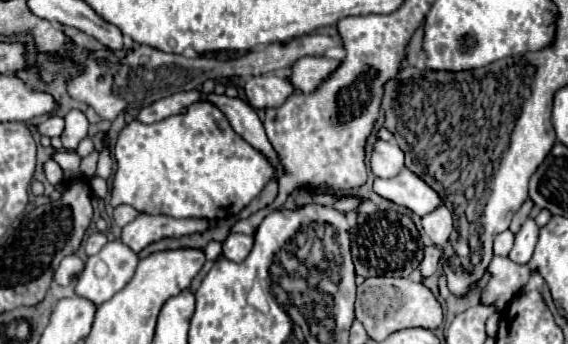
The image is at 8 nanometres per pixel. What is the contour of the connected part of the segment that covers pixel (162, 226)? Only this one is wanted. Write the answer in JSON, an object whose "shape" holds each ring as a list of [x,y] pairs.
{"shape":[[[142,213],[136,217],[136,221],[122,227],[120,241],[128,245],[132,251],[140,251],[146,245],[172,235],[190,235],[196,231],[208,229],[206,219],[174,219],[166,215],[148,215]]]}

